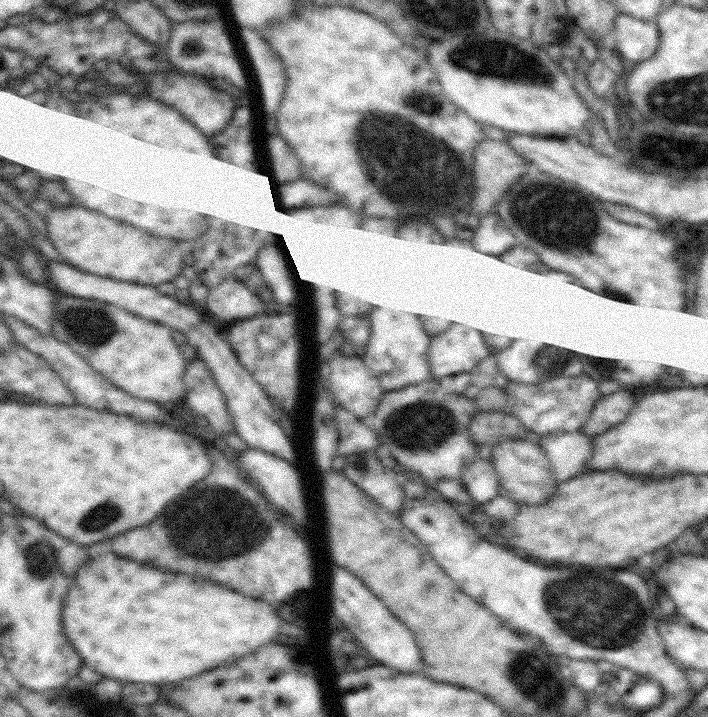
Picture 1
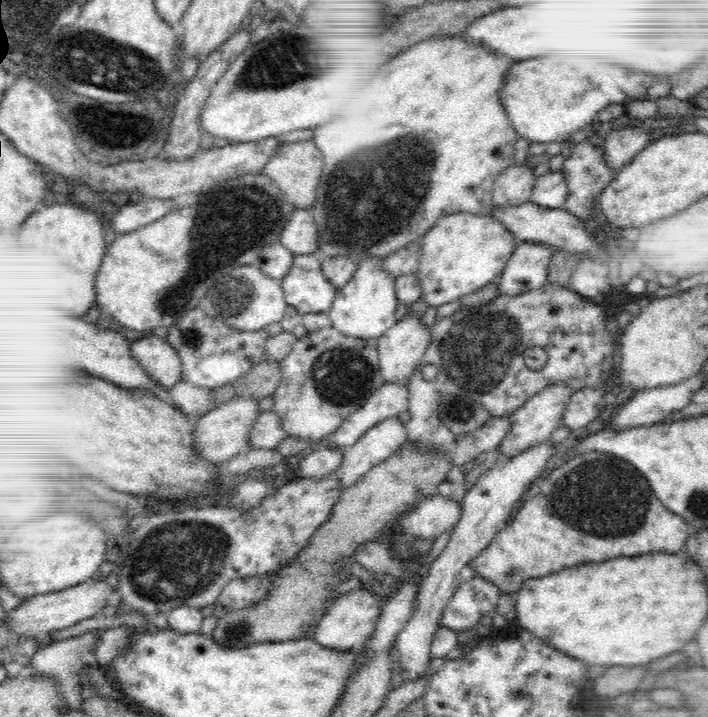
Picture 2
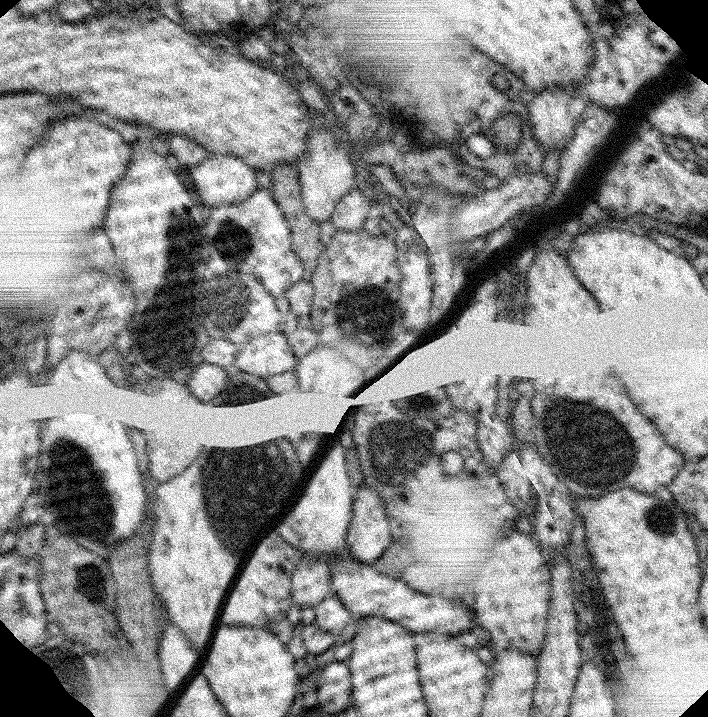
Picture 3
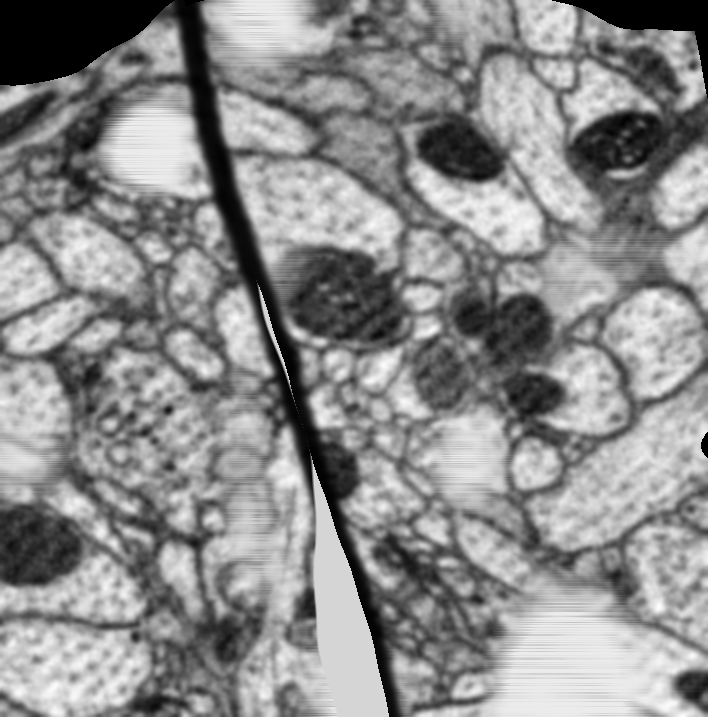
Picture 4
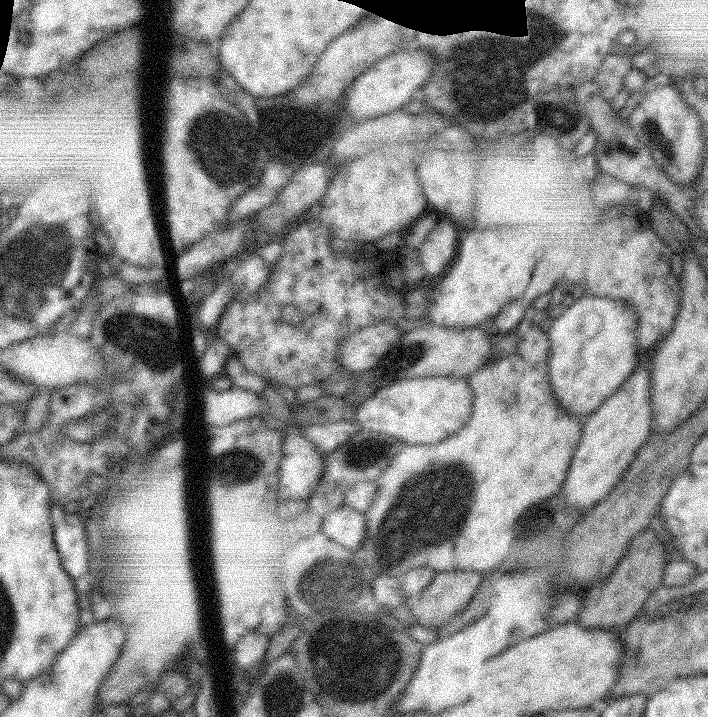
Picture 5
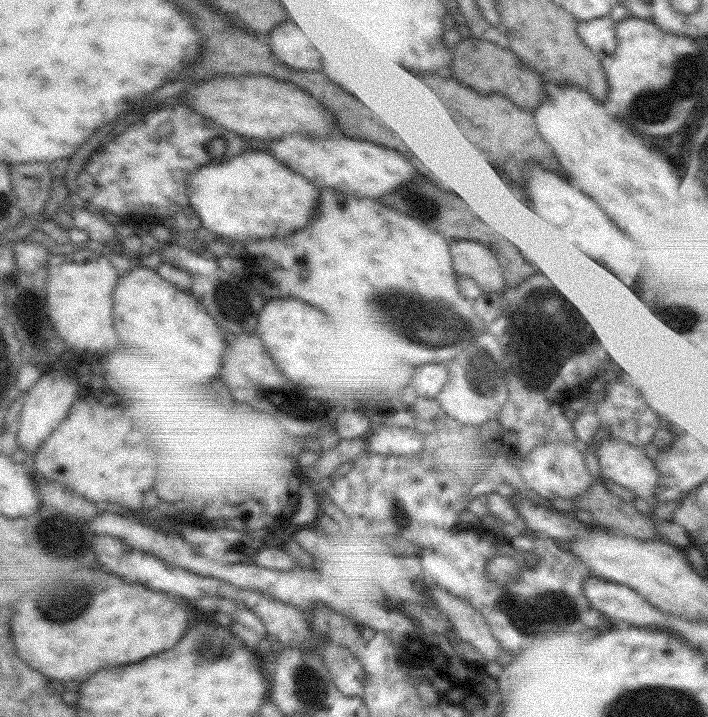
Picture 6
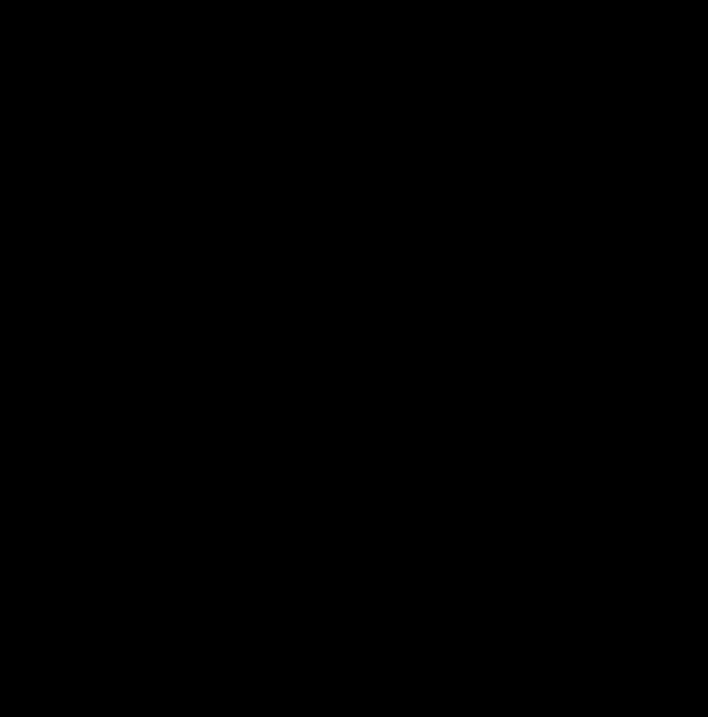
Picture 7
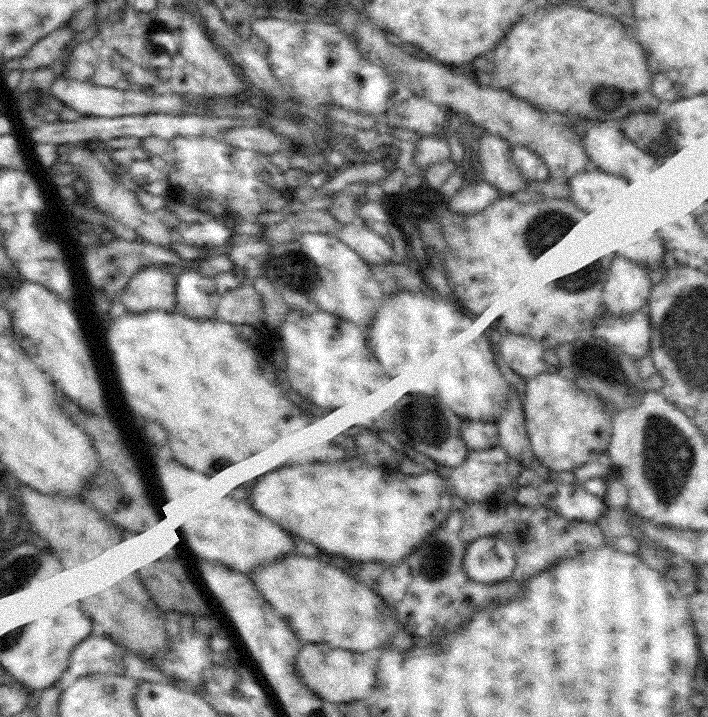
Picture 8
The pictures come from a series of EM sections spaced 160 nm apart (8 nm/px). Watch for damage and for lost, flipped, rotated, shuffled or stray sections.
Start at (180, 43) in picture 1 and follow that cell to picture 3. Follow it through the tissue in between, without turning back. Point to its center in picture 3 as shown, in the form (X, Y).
(252, 674)

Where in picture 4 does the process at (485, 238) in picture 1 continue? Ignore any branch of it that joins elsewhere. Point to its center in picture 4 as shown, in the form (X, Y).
(419, 298)

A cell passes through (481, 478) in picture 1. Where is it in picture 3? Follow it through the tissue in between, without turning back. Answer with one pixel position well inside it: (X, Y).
(349, 212)

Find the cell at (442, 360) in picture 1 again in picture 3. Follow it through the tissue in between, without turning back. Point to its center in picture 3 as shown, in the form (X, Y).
(267, 356)

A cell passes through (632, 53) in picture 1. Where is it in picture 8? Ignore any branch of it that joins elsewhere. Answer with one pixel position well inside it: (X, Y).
(96, 653)

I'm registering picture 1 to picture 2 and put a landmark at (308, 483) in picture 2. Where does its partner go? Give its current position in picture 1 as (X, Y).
(455, 537)

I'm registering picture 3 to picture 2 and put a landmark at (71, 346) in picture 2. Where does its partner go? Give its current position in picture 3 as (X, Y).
(158, 128)

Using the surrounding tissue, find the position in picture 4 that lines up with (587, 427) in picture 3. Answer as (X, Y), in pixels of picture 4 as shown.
(55, 555)

